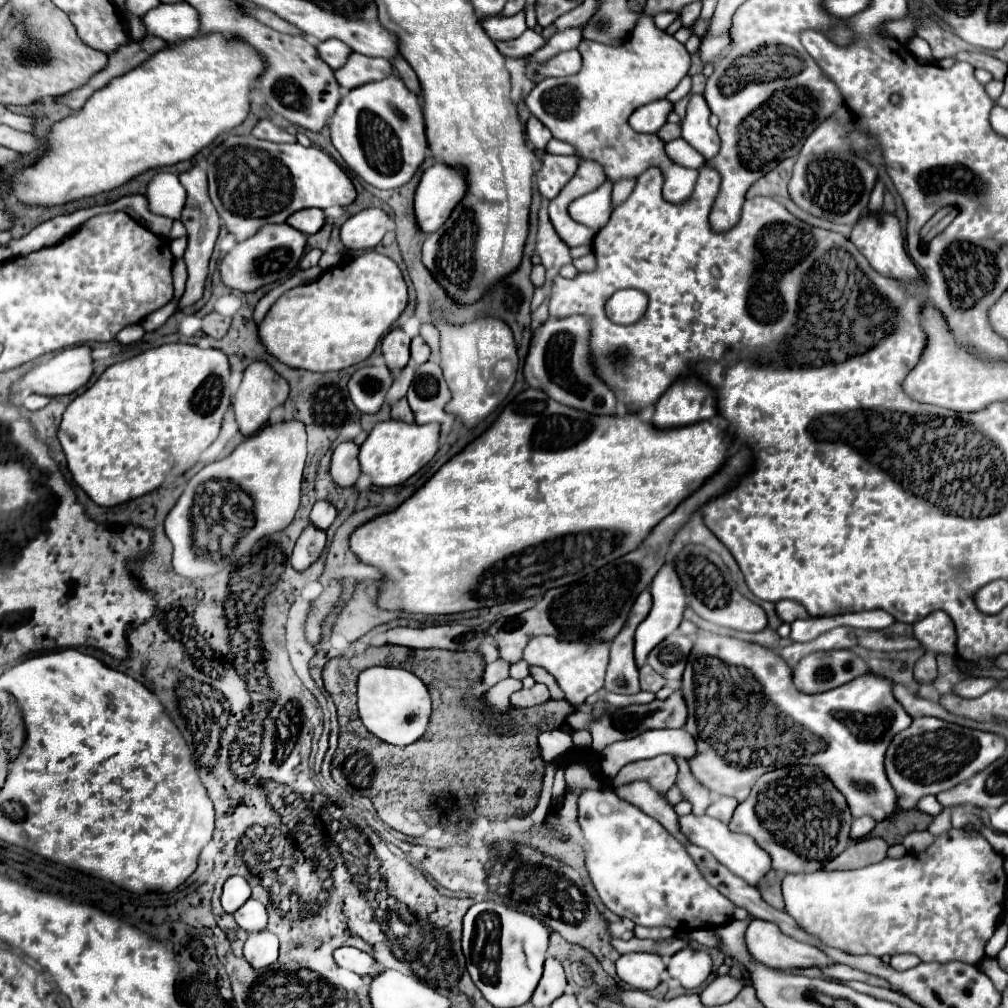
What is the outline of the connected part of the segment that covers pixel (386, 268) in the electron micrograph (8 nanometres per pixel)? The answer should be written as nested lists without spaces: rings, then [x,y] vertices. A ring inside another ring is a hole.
[[[376,251],[362,253],[360,257],[348,261],[344,267],[336,267],[326,271],[318,281],[294,287],[286,291],[266,313],[262,323],[258,325],[258,339],[268,351],[268,355],[276,357],[284,365],[292,369],[306,369],[314,373],[340,371],[352,365],[362,363],[372,355],[382,335],[390,331],[394,321],[406,309],[408,293],[406,283],[398,265]]]

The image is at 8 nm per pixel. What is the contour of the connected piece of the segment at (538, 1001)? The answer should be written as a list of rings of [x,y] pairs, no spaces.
[[[548,957],[544,963],[544,975],[542,975],[538,987],[534,989],[530,1003],[536,1007],[548,1007],[554,999],[558,999],[564,993],[564,989],[566,989],[564,969],[562,969],[560,961],[556,961],[554,957]]]

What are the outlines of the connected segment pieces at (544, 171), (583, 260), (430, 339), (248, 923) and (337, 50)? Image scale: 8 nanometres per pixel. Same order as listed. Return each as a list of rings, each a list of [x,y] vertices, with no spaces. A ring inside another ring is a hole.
[[[546,153],[542,159],[542,167],[536,173],[536,185],[540,195],[546,199],[554,199],[562,191],[562,187],[574,177],[578,163],[578,157]]]
[[[586,255],[586,257],[580,257],[574,261],[574,267],[580,271],[580,273],[586,273],[586,271],[594,271],[596,269],[596,259],[594,255]]]
[[[422,325],[420,335],[422,335],[422,339],[428,343],[428,347],[432,349],[430,359],[432,359],[432,361],[438,361],[438,359],[440,359],[440,333],[438,333],[432,325]]]
[[[248,899],[240,909],[234,911],[234,919],[248,933],[252,933],[254,929],[266,929],[266,923],[268,923],[266,905],[262,905],[260,901]]]
[[[328,39],[328,41],[322,41],[316,49],[318,49],[320,57],[322,57],[322,59],[324,59],[324,61],[332,67],[332,69],[342,67],[342,65],[348,61],[350,53],[352,53],[352,49],[350,49],[346,43],[338,41],[338,39]]]

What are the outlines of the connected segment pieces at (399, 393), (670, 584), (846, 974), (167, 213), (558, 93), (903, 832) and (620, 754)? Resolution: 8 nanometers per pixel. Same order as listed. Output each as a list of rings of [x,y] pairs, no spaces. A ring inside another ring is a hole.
[[[410,363],[406,369],[402,369],[402,373],[396,375],[396,379],[394,379],[394,383],[392,383],[392,387],[390,387],[388,395],[386,395],[386,403],[388,403],[390,407],[392,407],[394,403],[398,403],[398,401],[406,395],[408,387],[410,387],[410,383],[412,383],[412,377],[414,377],[414,363]]]
[[[668,561],[666,565],[662,565],[662,569],[656,573],[652,585],[650,585],[650,593],[654,599],[654,605],[648,613],[648,617],[638,625],[636,629],[636,649],[634,649],[634,657],[636,657],[636,667],[642,667],[646,663],[648,653],[660,643],[664,641],[670,633],[674,633],[682,621],[682,613],[686,609],[686,595],[684,595],[684,587],[682,581],[676,573],[676,561]]]
[[[832,963],[832,965],[824,965],[824,967],[818,967],[824,975],[828,977],[834,977],[834,979],[840,979],[840,981],[862,981],[862,983],[868,983],[868,985],[876,985],[876,987],[886,987],[886,981],[882,981],[880,977],[874,977],[874,975],[866,975],[854,967],[848,967],[848,965],[842,965],[842,963]]]
[[[160,171],[146,185],[144,197],[148,199],[150,213],[178,221],[184,207],[186,191],[180,187],[180,181],[174,173]]]
[[[640,17],[634,33],[624,45],[610,47],[594,41],[578,45],[582,53],[582,69],[576,75],[562,79],[540,81],[526,97],[526,107],[540,119],[556,139],[572,143],[580,159],[594,159],[604,169],[610,181],[638,177],[650,167],[658,167],[664,175],[664,197],[670,203],[680,203],[690,197],[696,185],[698,171],[674,165],[664,153],[664,141],[656,135],[642,135],[630,129],[628,117],[642,105],[664,99],[688,73],[690,53],[666,31],[656,29],[652,17]]]
[[[918,809],[912,811],[896,811],[892,817],[888,817],[888,821],[880,821],[872,831],[870,837],[880,837],[884,839],[888,845],[898,845],[902,843],[902,839],[912,833],[912,831],[924,831],[928,829],[928,825],[932,823],[934,817],[930,817],[928,813],[922,813]]]
[[[648,729],[632,739],[608,745],[602,751],[602,773],[616,775],[624,765],[652,759],[658,755],[680,755],[690,759],[694,755],[694,741],[684,729]]]

